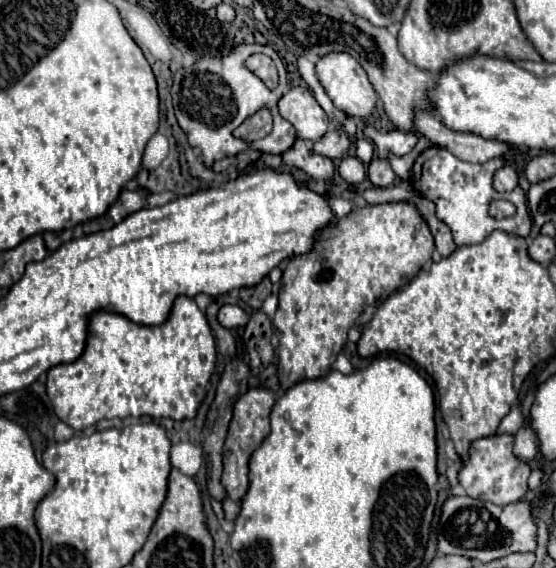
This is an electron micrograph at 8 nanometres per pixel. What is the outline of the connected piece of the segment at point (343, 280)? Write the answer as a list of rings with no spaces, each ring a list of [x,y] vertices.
[[[386,202],[374,206],[366,204],[364,208],[356,208],[348,216],[336,218],[328,226],[318,230],[312,250],[292,256],[282,272],[278,310],[272,320],[278,336],[280,388],[288,390],[296,382],[328,374],[332,362],[336,360],[348,338],[348,330],[356,324],[362,308],[368,304],[376,304],[378,300],[392,294],[392,290],[408,284],[416,276],[416,272],[432,260],[432,252],[434,238],[428,230],[426,220],[412,202]]]

